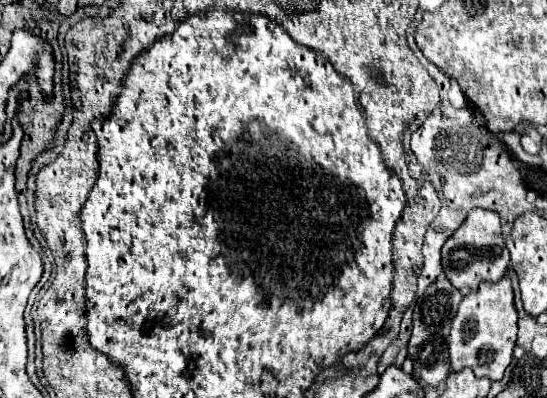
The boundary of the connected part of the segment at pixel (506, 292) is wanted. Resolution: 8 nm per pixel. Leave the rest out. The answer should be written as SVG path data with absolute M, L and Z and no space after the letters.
M500 279L498 283L480 283L478 291L470 291L460 307L456 321L452 321L452 331L448 337L450 365L452 371L470 367L476 377L488 377L490 381L500 381L506 367L512 361L512 351L516 347L518 333L518 313L514 307L514 293L510 279Z

